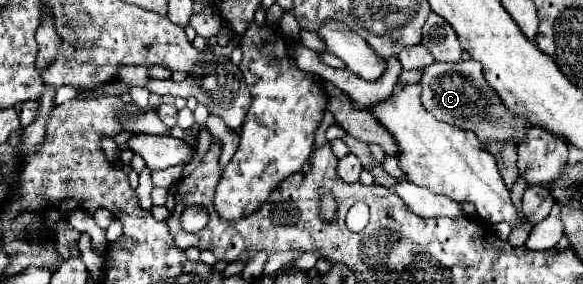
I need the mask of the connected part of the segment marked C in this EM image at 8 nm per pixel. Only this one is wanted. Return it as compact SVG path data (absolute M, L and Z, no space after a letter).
M478 61L432 63L422 71L422 103L438 121L474 131L482 147L486 147L490 141L502 139L512 139L516 143L524 141L524 129L530 123L522 117L512 117L512 113L506 111L496 91L482 77L482 65Z

